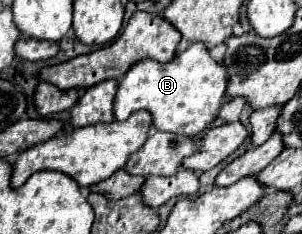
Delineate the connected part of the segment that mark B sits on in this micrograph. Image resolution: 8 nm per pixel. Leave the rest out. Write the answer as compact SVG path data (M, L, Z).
M190 44L180 56L166 64L144 58L134 62L124 78L118 80L118 90L114 96L114 118L126 120L132 112L148 110L156 130L196 138L216 118L216 112L224 102L226 82L226 68L210 58L204 44Z

